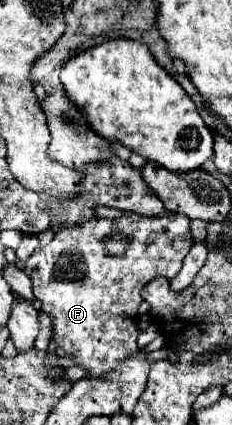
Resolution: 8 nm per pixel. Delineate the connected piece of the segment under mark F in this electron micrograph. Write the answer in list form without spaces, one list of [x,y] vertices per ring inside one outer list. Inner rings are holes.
[[[124,213],[118,219],[92,219],[84,221],[84,225],[74,225],[70,229],[62,229],[54,235],[54,239],[46,245],[36,249],[30,259],[26,261],[26,275],[32,279],[34,297],[40,299],[42,311],[54,317],[54,341],[58,347],[64,349],[66,355],[76,357],[76,365],[86,369],[86,377],[106,375],[116,367],[118,361],[134,355],[138,351],[136,345],[136,315],[142,303],[140,291],[142,287],[152,281],[154,277],[172,279],[192,247],[190,235],[190,219],[164,213],[164,217],[140,217],[138,213]],[[112,233],[130,235],[130,249],[122,257],[108,257],[102,249],[102,239]]]

